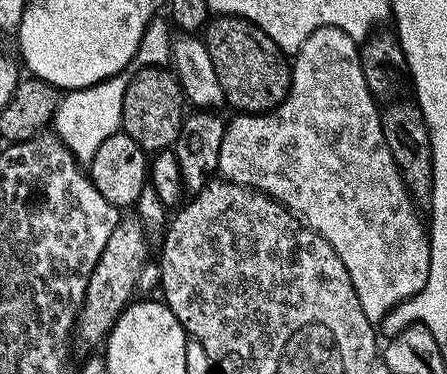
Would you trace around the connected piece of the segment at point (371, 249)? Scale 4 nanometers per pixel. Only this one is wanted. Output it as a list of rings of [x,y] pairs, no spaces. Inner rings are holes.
[[[324,26],[297,49],[296,54],[291,58],[291,69],[289,72],[289,95],[280,102],[274,110],[268,110],[266,114],[242,114],[238,113],[237,118],[229,118],[225,135],[223,136],[223,148],[219,148],[219,164],[217,165],[220,177],[227,182],[234,182],[240,186],[248,186],[268,198],[273,198],[281,205],[286,206],[296,218],[301,219],[310,230],[314,230],[339,256],[343,262],[343,268],[347,268],[347,276],[351,276],[351,284],[355,284],[355,292],[359,296],[359,304],[363,304],[363,312],[367,320],[371,323],[380,323],[380,318],[389,318],[395,307],[401,302],[406,302],[408,298],[414,298],[419,291],[427,284],[429,275],[429,236],[427,233],[426,223],[421,222],[417,215],[415,199],[409,190],[405,187],[403,176],[399,168],[393,165],[393,157],[390,156],[389,150],[385,146],[385,137],[383,136],[383,121],[379,110],[373,107],[375,95],[367,88],[367,80],[363,80],[363,68],[361,67],[361,51],[358,43],[353,41],[347,32],[343,32],[334,26]]]

